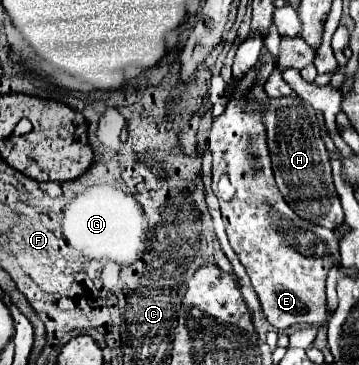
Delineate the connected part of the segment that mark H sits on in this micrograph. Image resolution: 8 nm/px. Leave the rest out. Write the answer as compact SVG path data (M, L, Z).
M263 50L259 60L261 60L261 70L259 70L261 86L255 86L251 89L249 108L259 106L253 102L261 102L267 106L265 126L267 126L269 152L271 152L271 162L273 162L277 186L297 216L301 216L307 222L335 230L343 222L343 208L339 204L339 198L337 198L337 192L333 186L329 152L319 136L321 128L319 128L319 122L315 118L315 110L309 102L305 102L297 96L269 98L263 92L263 82L267 80L269 72L273 70L273 58L267 50Z

